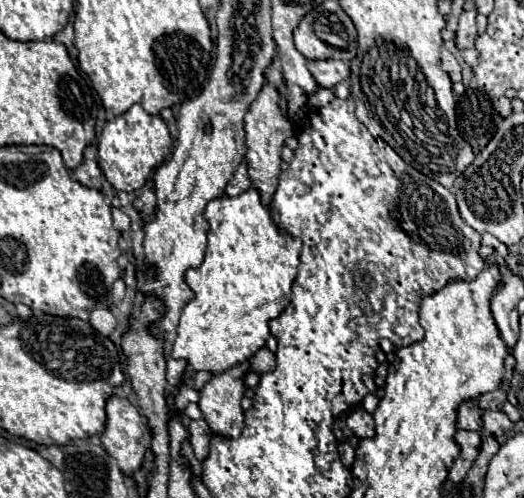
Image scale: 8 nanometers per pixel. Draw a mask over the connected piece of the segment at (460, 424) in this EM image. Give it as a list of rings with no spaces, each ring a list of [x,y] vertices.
[[[469,399],[459,405],[457,411],[457,429],[467,429],[467,431],[479,431],[481,429],[481,409],[477,407],[475,399]]]

